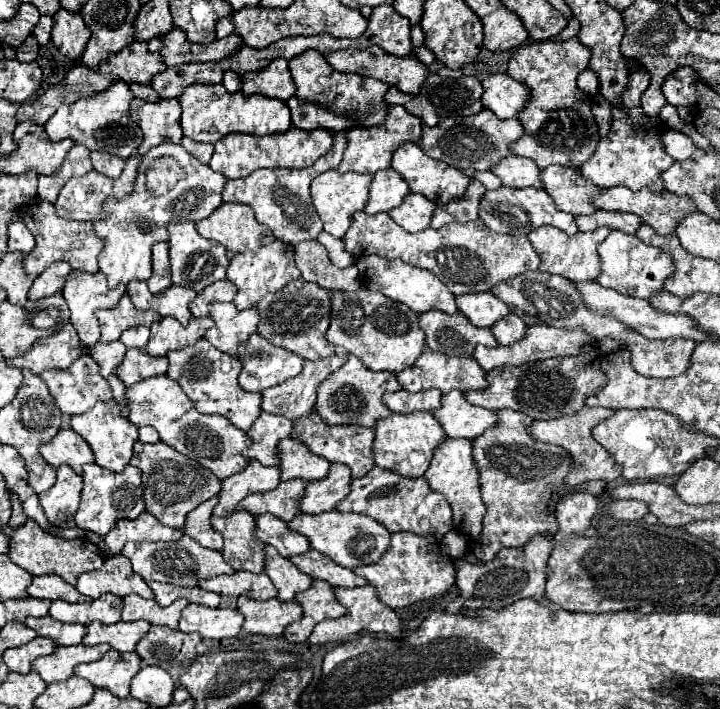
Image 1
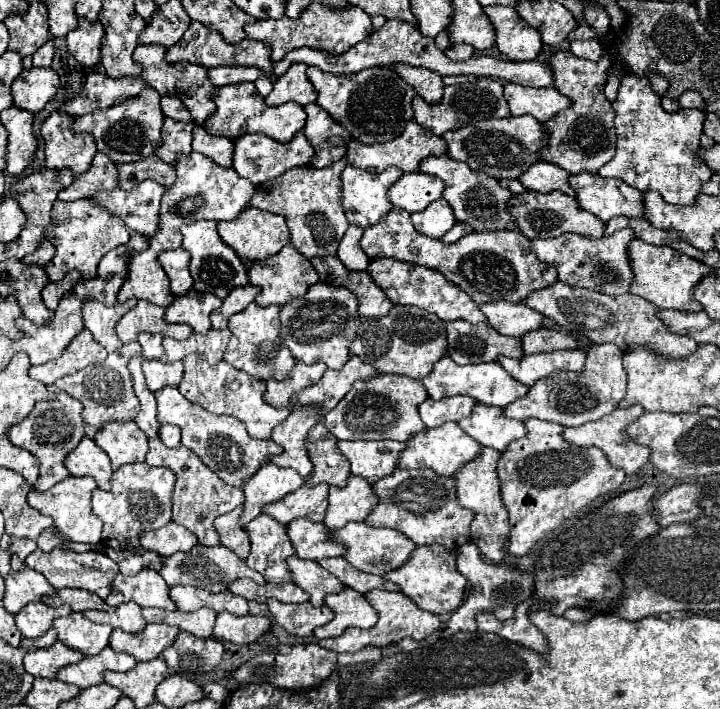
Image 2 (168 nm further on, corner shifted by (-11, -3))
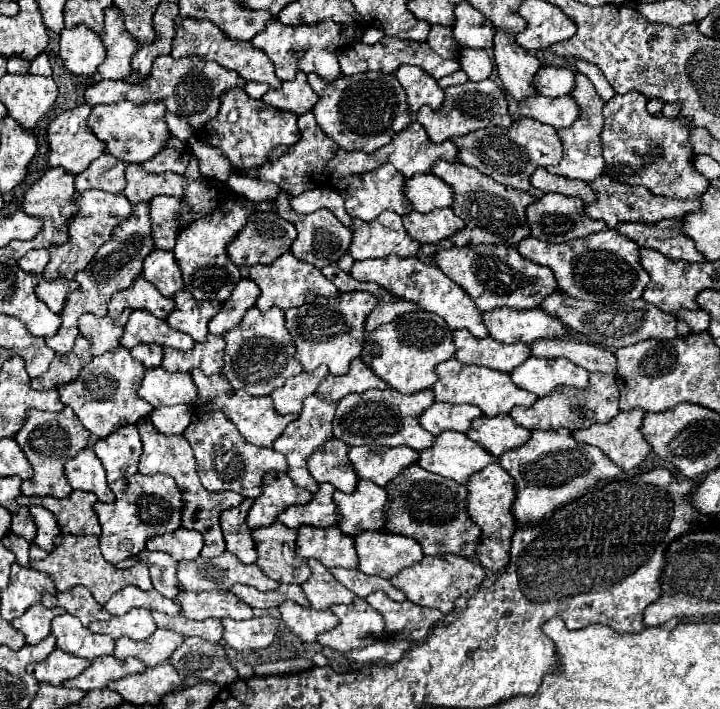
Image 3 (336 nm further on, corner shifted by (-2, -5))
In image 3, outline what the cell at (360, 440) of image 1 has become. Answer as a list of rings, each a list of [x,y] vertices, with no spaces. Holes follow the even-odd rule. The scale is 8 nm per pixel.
[[[355,446],[349,450],[349,458],[359,478],[387,486],[395,476],[419,460],[419,452],[407,446]]]

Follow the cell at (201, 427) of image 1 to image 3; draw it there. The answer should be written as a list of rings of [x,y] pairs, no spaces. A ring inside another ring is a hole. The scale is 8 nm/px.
[[[223,412],[193,414],[193,420],[186,429],[183,436],[189,440],[195,452],[201,484],[211,492],[233,490],[245,498],[257,498],[263,492],[265,474],[287,472],[287,460],[283,454],[249,444]]]

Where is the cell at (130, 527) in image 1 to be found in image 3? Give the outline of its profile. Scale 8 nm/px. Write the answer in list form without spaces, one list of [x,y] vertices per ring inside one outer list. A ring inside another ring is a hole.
[[[179,528],[179,532],[171,532],[167,536],[153,536],[147,542],[147,550],[167,552],[175,560],[193,560],[199,556],[205,540],[201,532]]]

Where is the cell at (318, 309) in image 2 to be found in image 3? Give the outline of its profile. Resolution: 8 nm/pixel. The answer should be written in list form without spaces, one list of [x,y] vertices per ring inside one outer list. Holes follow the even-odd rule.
[[[343,292],[335,300],[319,298],[315,304],[303,304],[285,312],[287,330],[297,346],[297,360],[305,372],[313,372],[321,364],[327,364],[331,374],[345,374],[353,358],[363,350],[365,320],[373,312],[377,298],[371,292]]]

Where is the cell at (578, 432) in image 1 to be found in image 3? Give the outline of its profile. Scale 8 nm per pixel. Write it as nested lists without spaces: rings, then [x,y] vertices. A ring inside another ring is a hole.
[[[635,408],[619,412],[609,424],[595,424],[573,432],[575,440],[601,448],[619,468],[629,470],[639,466],[651,450],[651,444],[641,434],[641,422],[645,412]]]

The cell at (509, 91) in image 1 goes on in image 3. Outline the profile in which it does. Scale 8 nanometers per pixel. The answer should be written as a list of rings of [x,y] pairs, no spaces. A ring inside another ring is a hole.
[[[533,96],[525,102],[509,100],[509,112],[513,118],[527,116],[539,120],[543,124],[551,124],[555,128],[567,128],[579,118],[579,106],[573,96],[563,98],[547,98],[547,96]]]

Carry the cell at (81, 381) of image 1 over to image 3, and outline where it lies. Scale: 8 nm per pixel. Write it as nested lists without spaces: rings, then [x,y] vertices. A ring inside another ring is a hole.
[[[119,348],[119,352],[107,352],[103,356],[95,356],[87,364],[87,368],[83,368],[75,384],[63,384],[63,388],[59,388],[61,402],[73,408],[81,424],[93,436],[107,438],[117,428],[135,424],[139,418],[151,414],[153,406],[137,396],[143,376],[145,376],[145,366],[137,362],[127,348]]]

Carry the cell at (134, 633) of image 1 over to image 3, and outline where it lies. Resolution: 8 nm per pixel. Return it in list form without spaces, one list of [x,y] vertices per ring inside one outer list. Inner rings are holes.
[[[157,630],[153,636],[149,636],[147,640],[131,640],[131,638],[119,638],[115,640],[115,656],[117,658],[139,658],[143,660],[149,668],[159,666],[163,662],[167,662],[171,658],[171,654],[175,652],[175,648],[179,648],[183,644],[183,636],[179,636],[177,632],[171,630]]]

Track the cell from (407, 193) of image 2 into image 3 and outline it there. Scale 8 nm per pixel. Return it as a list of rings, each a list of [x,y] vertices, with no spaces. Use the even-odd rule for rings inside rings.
[[[415,174],[405,182],[405,196],[413,204],[413,210],[431,212],[435,208],[449,208],[453,204],[453,188],[449,188],[439,176],[435,174]]]

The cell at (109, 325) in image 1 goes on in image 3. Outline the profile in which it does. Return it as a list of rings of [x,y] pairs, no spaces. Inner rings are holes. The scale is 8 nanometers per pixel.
[[[133,310],[129,322],[125,324],[121,346],[131,350],[137,344],[159,344],[171,346],[175,350],[191,350],[195,340],[189,334],[173,330],[165,320],[159,320],[143,310]]]

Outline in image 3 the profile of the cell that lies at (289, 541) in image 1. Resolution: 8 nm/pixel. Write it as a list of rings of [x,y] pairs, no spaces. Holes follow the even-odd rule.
[[[299,528],[297,554],[303,558],[315,558],[327,568],[357,568],[355,540],[339,528]]]

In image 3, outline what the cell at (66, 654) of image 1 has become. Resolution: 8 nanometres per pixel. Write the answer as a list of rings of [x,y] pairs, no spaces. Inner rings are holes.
[[[103,656],[103,658],[95,658],[91,668],[87,668],[87,672],[79,674],[75,680],[69,680],[65,686],[87,692],[93,688],[105,688],[107,682],[111,682],[111,680],[119,680],[123,676],[145,672],[145,670],[147,670],[147,666],[137,658],[119,660],[115,656]]]

